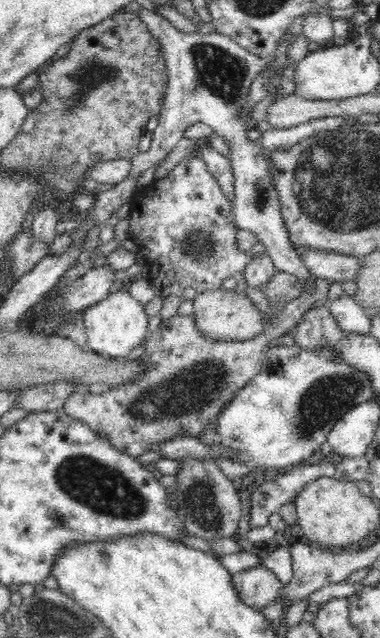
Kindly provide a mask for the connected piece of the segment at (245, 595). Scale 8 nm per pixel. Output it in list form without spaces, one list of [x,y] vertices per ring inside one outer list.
[[[261,565],[231,574],[231,583],[241,601],[254,608],[266,607],[284,587],[271,570]]]

